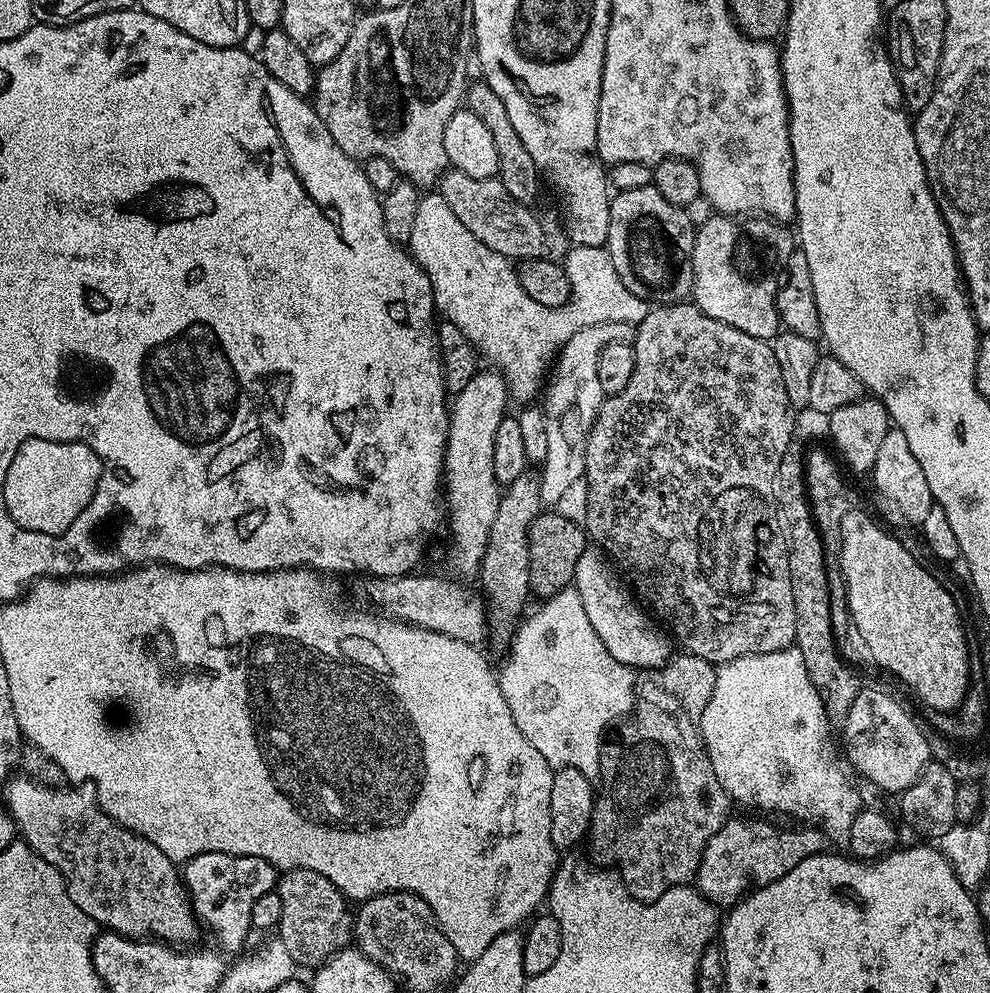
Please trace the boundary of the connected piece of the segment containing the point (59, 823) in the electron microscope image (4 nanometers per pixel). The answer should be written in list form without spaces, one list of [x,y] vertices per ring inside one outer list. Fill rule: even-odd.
[[[16,774],[9,779],[3,792],[3,803],[8,806],[19,839],[24,839],[64,879],[64,888],[72,899],[69,900],[71,907],[119,936],[151,938],[169,946],[195,945],[192,943],[202,928],[192,911],[192,899],[184,887],[181,869],[173,860],[166,858],[154,842],[146,842],[146,838],[123,828],[117,820],[102,811],[96,802],[94,785],[80,782],[75,786],[47,788],[38,786],[28,776]]]

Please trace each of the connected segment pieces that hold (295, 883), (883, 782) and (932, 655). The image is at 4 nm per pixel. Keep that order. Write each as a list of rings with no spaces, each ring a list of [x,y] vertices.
[[[289,868],[279,877],[274,891],[278,898],[282,898],[278,938],[301,969],[315,970],[335,952],[349,947],[354,936],[353,909],[348,897],[343,896],[325,876],[314,870]]]
[[[865,687],[854,698],[854,706],[850,706],[850,714],[842,726],[844,732],[844,752],[848,760],[873,784],[884,792],[895,792],[901,794],[915,782],[924,772],[924,768],[930,763],[928,757],[928,740],[924,737],[925,729],[916,725],[916,720],[895,700],[876,688]]]
[[[855,510],[845,514],[841,526],[841,560],[840,566],[843,572],[843,586],[847,592],[847,613],[850,617],[850,624],[861,636],[865,643],[866,652],[869,657],[873,656],[884,668],[889,668],[922,703],[925,709],[934,712],[955,712],[959,709],[964,696],[968,692],[970,683],[970,671],[968,672],[968,640],[964,637],[964,624],[960,621],[960,608],[956,600],[916,561],[916,556],[896,536],[891,536],[884,528],[879,528],[863,510]]]

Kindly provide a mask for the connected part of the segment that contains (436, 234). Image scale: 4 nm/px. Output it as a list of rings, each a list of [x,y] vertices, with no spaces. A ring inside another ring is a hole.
[[[439,194],[421,195],[407,247],[430,278],[437,313],[447,323],[458,326],[479,355],[492,363],[489,365],[502,370],[513,401],[535,401],[532,399],[539,388],[541,391],[554,358],[578,330],[599,323],[635,326],[644,321],[650,310],[649,301],[640,300],[638,294],[630,294],[630,290],[622,286],[622,278],[618,278],[618,270],[614,270],[614,262],[610,262],[607,247],[594,246],[567,249],[568,260],[565,259],[563,265],[572,291],[568,303],[560,308],[547,308],[534,302],[522,290],[517,269],[508,257],[474,238]]]

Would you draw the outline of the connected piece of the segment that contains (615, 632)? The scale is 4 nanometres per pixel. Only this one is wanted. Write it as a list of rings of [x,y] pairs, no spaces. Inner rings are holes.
[[[585,547],[582,558],[578,558],[574,587],[578,598],[582,598],[582,610],[586,610],[590,626],[594,626],[594,634],[602,638],[602,646],[618,662],[633,670],[655,670],[672,659],[674,644],[669,633],[641,607],[633,589],[599,547]]]

